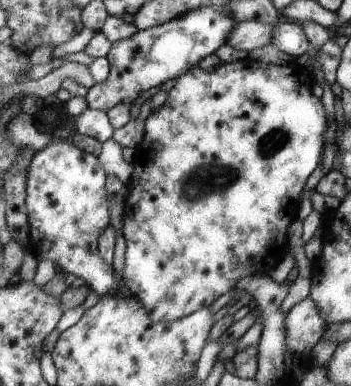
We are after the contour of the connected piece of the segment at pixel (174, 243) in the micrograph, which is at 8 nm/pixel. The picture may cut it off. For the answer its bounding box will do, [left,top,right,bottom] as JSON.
[122,56,327,323]

